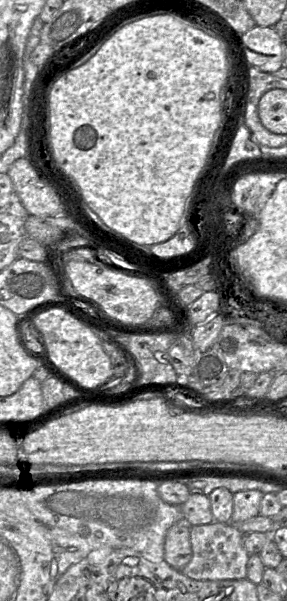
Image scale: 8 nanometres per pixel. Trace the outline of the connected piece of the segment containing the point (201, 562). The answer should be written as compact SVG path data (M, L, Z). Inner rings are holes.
M213 521L209 524L191 526L192 558L182 569L184 575L197 580L247 578L247 561L250 554L243 543L244 534L234 523Z

